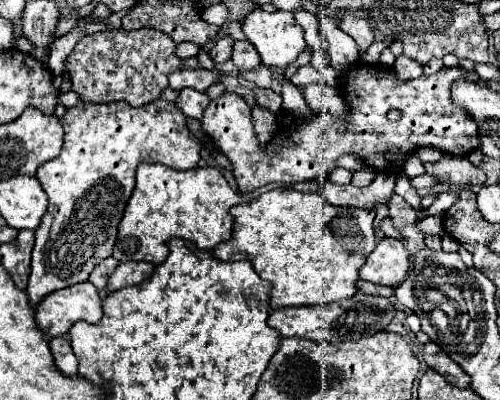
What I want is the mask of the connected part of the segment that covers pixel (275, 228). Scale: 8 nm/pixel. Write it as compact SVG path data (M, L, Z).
M269 190L245 204L231 208L233 216L233 236L231 240L219 244L213 250L213 256L221 262L227 262L231 256L245 258L253 264L255 272L271 284L269 306L273 310L285 306L307 306L307 304L329 304L335 300L351 298L357 288L359 268L365 264L367 256L377 246L373 230L373 210L363 208L335 208L327 202L323 194L297 192L297 190Z

